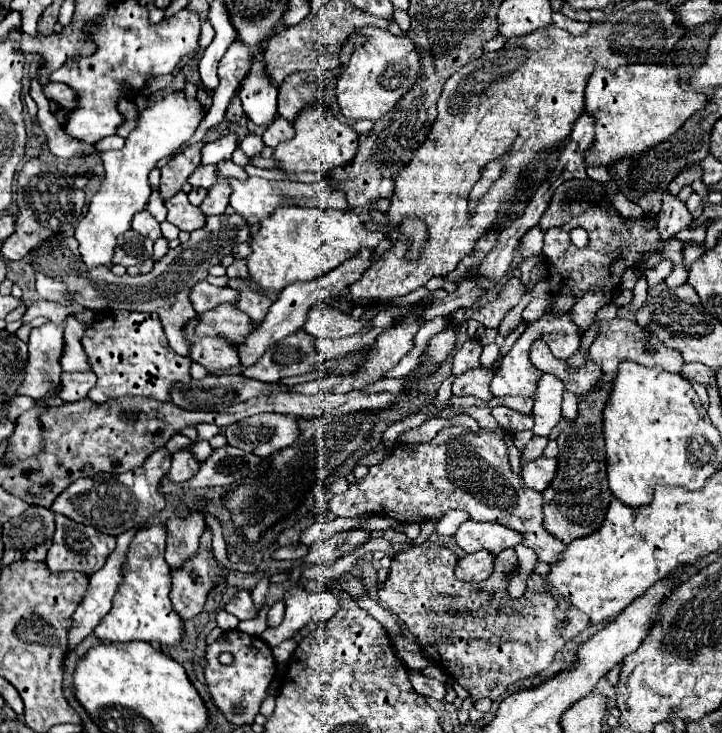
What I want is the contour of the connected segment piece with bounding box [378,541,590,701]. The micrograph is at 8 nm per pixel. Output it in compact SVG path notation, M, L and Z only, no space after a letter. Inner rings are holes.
M430 541L413 545L408 551L402 551L392 557L390 573L386 583L382 583L378 589L378 599L382 605L388 605L388 609L396 611L398 619L404 621L406 629L416 635L424 657L440 665L456 683L460 683L470 693L472 701L484 697L498 701L502 699L502 695L506 695L510 685L540 674L551 665L556 653L570 639L582 633L590 623L588 615L580 609L558 609L558 601L550 591L526 591L522 597L512 599L508 595L506 575L518 567L518 557L514 549L504 549L496 555L494 575L490 575L482 583L458 581L454 574L457 561L454 551L444 545L437 546ZM562 623L566 623L564 629L560 629Z

